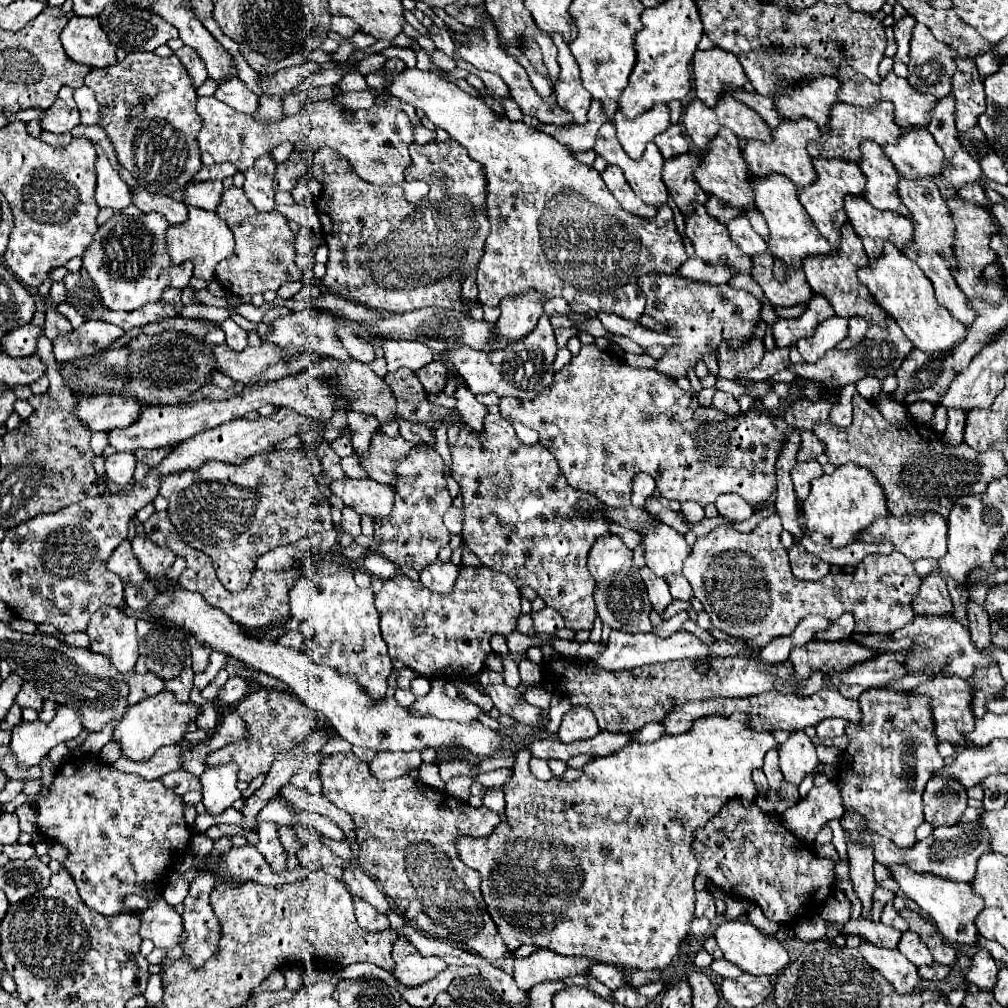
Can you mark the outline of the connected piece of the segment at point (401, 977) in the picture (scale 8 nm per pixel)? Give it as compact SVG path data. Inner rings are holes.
M398 937L392 949L392 959L396 961L394 975L406 987L418 987L432 979L436 973L446 969L446 963L440 957L424 957L420 955L412 943L404 937Z

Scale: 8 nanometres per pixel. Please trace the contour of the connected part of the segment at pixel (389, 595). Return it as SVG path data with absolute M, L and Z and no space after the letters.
M464 567L452 593L448 595L432 593L420 581L412 581L406 575L396 575L384 581L382 589L376 593L376 609L380 615L380 629L388 645L390 657L402 659L404 665L412 667L420 675L438 675L446 679L472 679L482 671L484 659L492 651L490 637L492 635L506 637L512 631L516 631L520 617L520 595L518 587L508 579L508 575L490 571L488 567L482 569Z

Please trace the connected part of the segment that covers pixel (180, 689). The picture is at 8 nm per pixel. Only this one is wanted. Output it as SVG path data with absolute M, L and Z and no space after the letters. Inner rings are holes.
M186 667L178 677L170 679L170 681L164 681L166 689L174 693L174 697L180 701L180 703L188 703L188 695L190 695L190 689L192 689L192 679L194 679L194 671L190 667Z

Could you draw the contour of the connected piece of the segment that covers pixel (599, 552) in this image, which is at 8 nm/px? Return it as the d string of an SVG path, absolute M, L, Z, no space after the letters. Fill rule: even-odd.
M606 535L594 543L588 555L588 569L596 579L596 611L604 625L616 629L616 631L628 631L628 633L652 633L654 625L650 621L652 603L648 599L648 593L644 591L644 581L638 573L638 567L632 561L632 551L622 543L616 535Z

